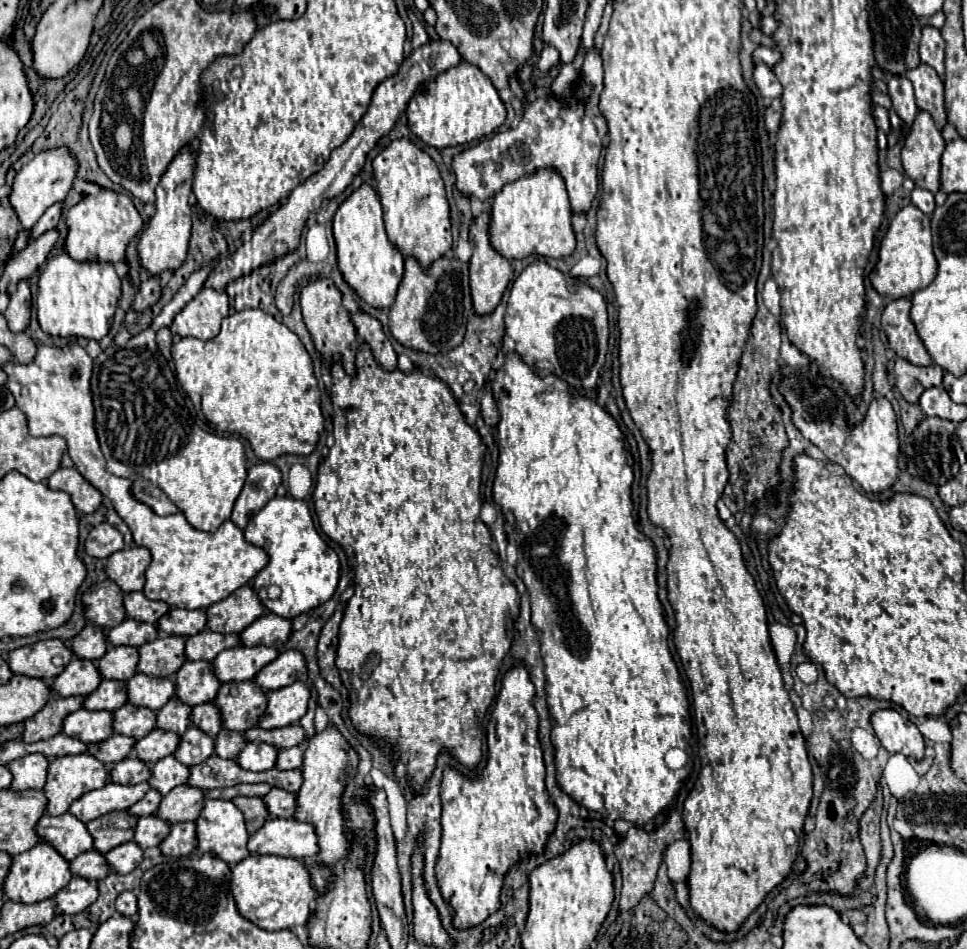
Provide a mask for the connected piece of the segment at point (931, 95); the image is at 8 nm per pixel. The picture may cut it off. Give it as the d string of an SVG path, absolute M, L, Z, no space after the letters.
M919 65L917 69L905 73L905 77L915 87L915 101L921 111L931 113L937 129L941 131L947 123L945 105L943 105L943 81L929 65Z

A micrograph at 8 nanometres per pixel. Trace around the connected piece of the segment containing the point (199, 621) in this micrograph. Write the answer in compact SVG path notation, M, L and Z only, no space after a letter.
M171 609L161 621L157 621L157 627L161 633L167 635L181 635L191 637L201 633L207 627L207 615L205 611L189 611L189 609Z

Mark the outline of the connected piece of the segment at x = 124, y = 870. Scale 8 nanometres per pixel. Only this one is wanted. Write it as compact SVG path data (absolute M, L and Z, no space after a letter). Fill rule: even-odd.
M129 841L111 849L111 853L107 853L105 859L111 865L111 869L115 869L121 875L127 875L143 861L143 849L135 841Z

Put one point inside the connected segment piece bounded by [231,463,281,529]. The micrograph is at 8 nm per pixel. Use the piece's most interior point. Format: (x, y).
(263, 479)

